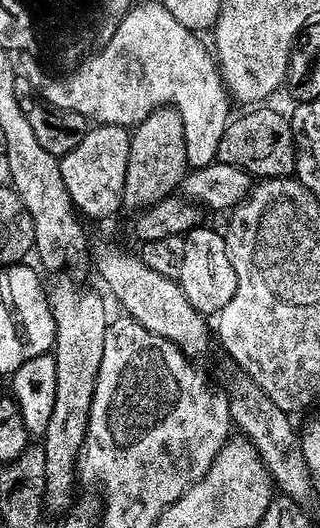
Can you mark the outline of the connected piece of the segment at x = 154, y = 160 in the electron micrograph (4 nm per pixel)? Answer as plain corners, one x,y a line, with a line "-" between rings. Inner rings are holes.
173,107
155,108
139,124
134,125
129,142
129,166
125,166
123,208
142,210
170,197
182,185
189,172
185,154
185,126
181,114

